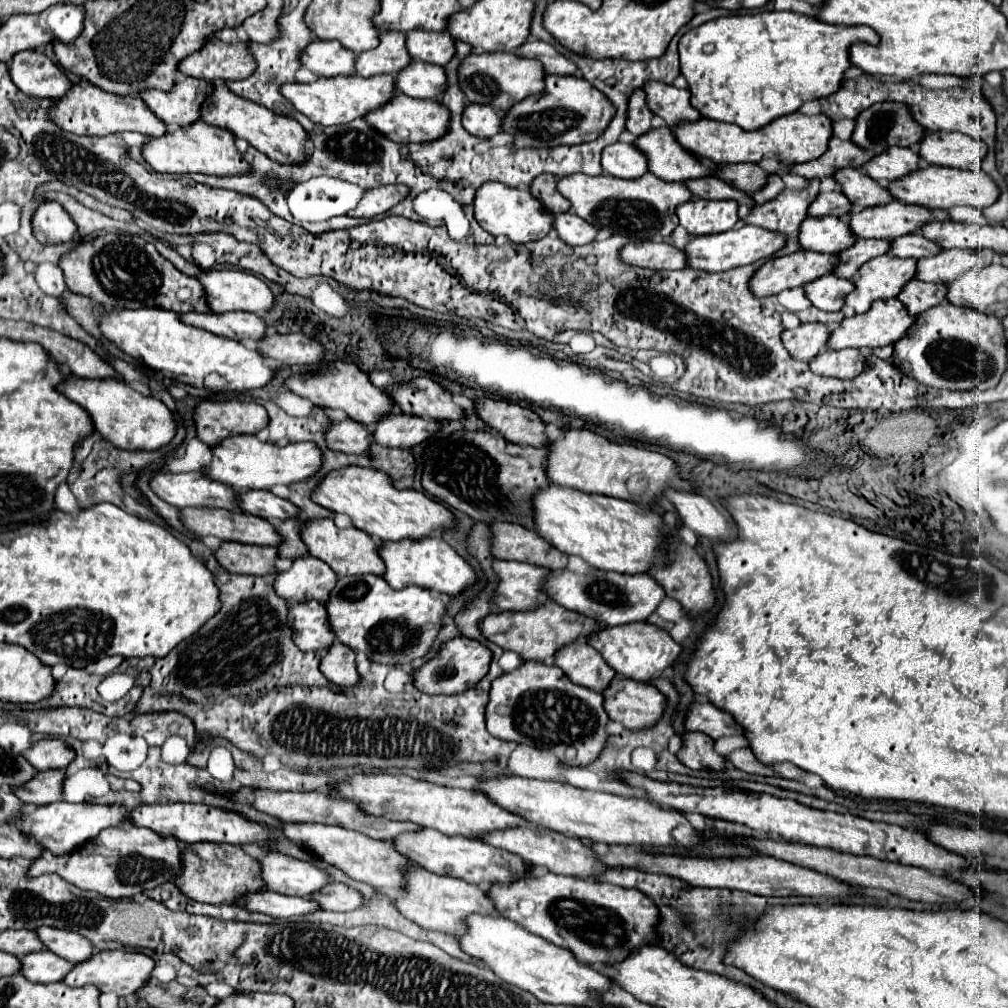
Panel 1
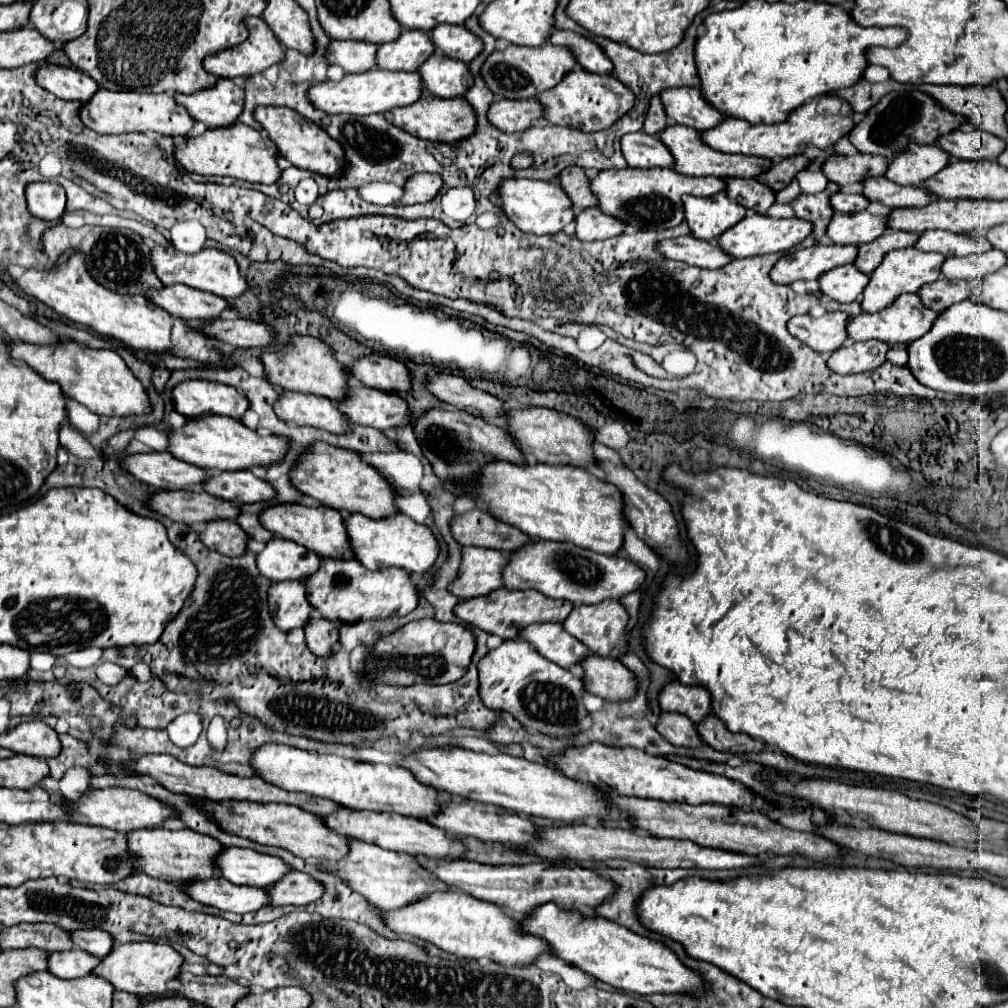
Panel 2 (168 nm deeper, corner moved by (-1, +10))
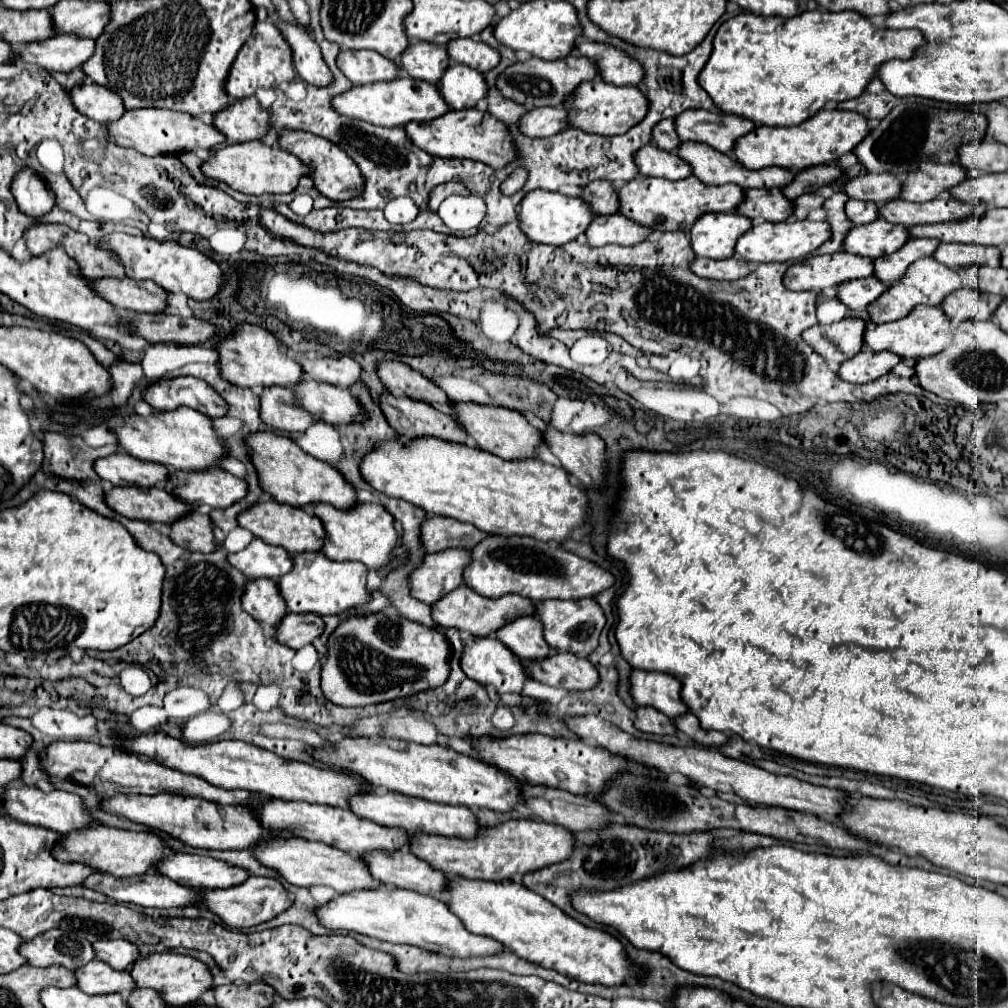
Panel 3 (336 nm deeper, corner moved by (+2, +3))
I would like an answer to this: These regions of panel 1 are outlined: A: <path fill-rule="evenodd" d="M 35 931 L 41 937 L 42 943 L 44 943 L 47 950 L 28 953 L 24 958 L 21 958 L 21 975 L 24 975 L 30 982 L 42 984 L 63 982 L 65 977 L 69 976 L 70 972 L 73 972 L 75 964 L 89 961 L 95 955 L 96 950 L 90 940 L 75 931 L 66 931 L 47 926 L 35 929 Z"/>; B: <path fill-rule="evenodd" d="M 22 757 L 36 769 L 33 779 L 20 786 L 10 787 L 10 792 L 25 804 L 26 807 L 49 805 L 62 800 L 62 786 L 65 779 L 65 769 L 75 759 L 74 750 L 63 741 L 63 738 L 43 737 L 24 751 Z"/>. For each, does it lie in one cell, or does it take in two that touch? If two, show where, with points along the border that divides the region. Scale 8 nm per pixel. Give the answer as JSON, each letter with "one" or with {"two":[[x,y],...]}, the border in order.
{"A":{"two":[[47,950],[52,950],[75,963]]},"B":{"two":[[63,771],[61,769],[48,769],[36,772]]}}

